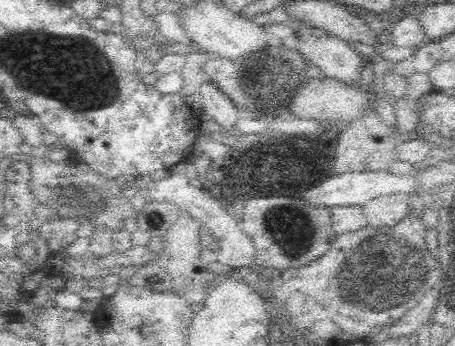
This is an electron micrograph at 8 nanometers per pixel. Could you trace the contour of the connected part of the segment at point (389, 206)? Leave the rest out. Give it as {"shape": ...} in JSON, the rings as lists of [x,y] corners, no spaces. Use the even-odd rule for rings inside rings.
{"shape":[[[391,194],[391,196],[379,196],[375,200],[369,200],[363,204],[363,214],[369,226],[381,228],[381,226],[395,226],[409,214],[409,198],[403,194]]]}

